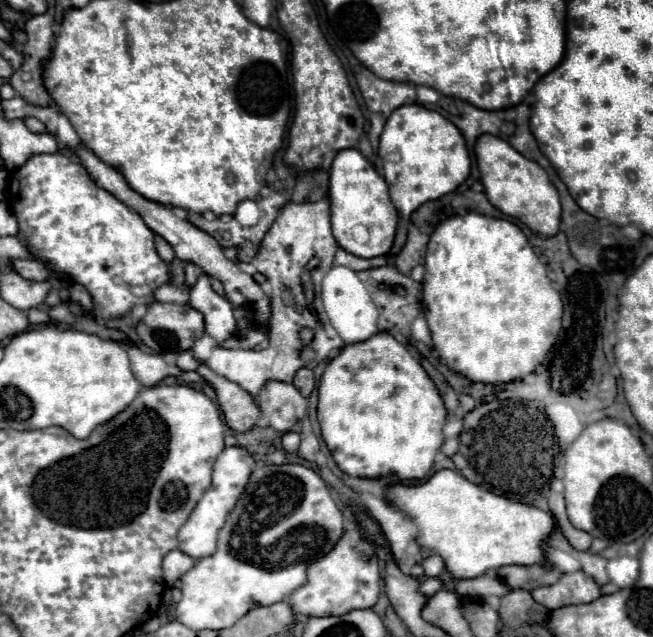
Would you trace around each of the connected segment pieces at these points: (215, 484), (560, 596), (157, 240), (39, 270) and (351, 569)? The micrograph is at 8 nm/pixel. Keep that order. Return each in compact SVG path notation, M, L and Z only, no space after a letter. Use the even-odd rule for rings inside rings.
M230 446L230 448L224 448L220 452L220 456L214 464L214 472L212 472L212 486L204 492L202 500L196 504L196 508L188 516L186 524L178 532L180 550L184 554L198 560L198 558L204 558L204 556L212 556L216 552L218 530L222 528L222 524L224 524L228 512L234 508L236 500L240 498L240 492L244 492L244 484L248 482L248 476L254 470L254 464L256 464L254 458L242 446Z
M582 570L562 574L556 584L532 590L532 598L538 604L546 606L548 610L556 610L570 604L586 604L586 602L596 600L600 594L602 592L596 580L584 574Z
M154 236L154 246L156 246L156 252L158 256L164 260L164 262L172 262L176 258L172 246L162 238L162 236Z
M10 260L22 278L32 282L48 280L48 266L38 260Z
M358 528L346 530L340 544L308 568L308 582L290 596L292 608L302 616L340 616L356 608L372 608L380 594L380 566L376 546L366 542Z

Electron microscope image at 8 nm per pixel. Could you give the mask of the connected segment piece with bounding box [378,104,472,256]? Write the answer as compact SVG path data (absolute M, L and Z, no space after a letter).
M420 104L396 108L380 136L378 154L384 162L384 178L390 188L390 198L400 212L400 223L390 256L396 256L407 239L407 227L412 212L428 200L438 200L454 192L470 176L470 154L460 130L438 112Z

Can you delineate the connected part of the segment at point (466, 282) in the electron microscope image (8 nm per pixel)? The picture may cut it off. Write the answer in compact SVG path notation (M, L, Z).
M470 211L447 217L430 236L424 268L422 304L426 322L434 348L450 370L472 382L506 384L524 380L542 364L562 328L563 303L548 278L546 264L536 256L516 224Z

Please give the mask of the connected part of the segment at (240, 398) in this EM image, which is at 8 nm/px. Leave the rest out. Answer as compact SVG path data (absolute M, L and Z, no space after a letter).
M214 384L214 390L224 410L226 424L234 432L252 430L252 426L256 424L256 418L260 416L260 410L254 398L238 384Z

